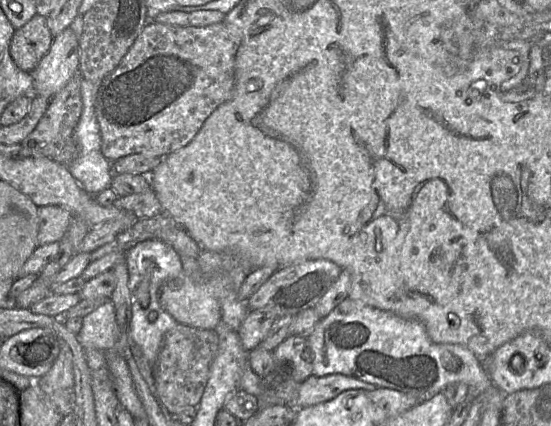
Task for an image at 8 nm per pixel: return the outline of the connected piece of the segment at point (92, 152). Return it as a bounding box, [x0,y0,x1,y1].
[68,79,111,196]

